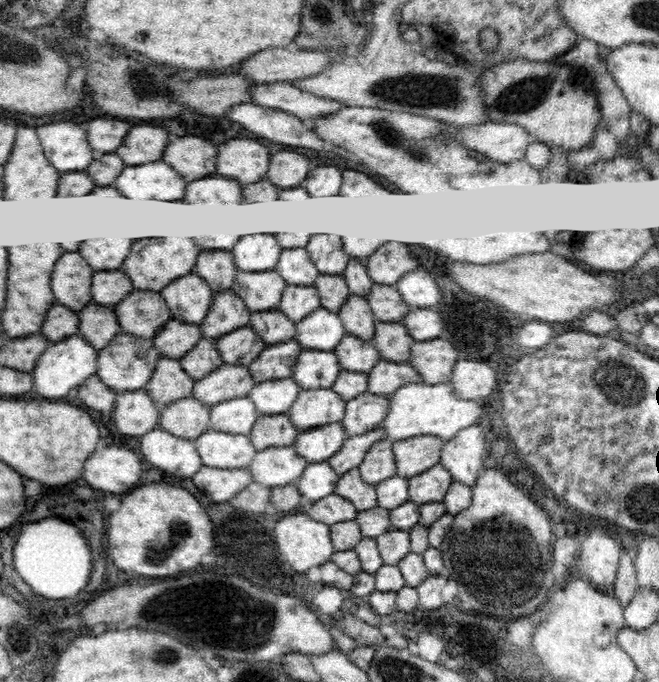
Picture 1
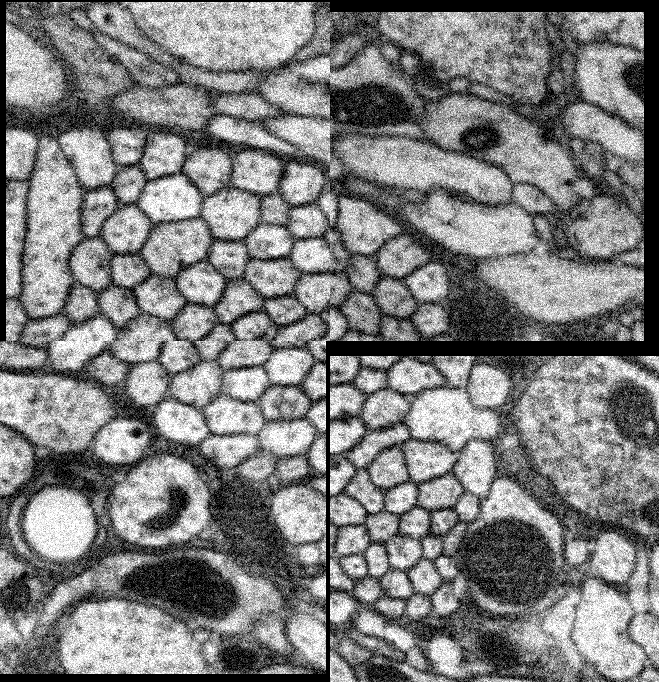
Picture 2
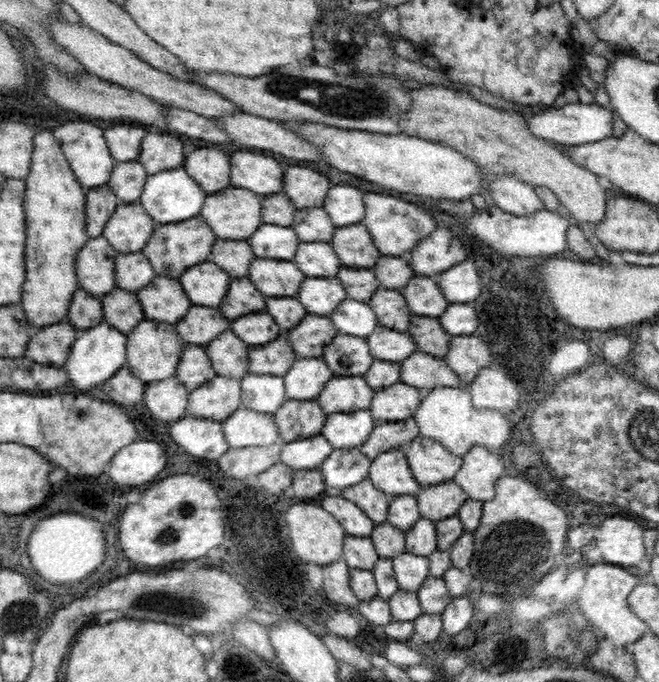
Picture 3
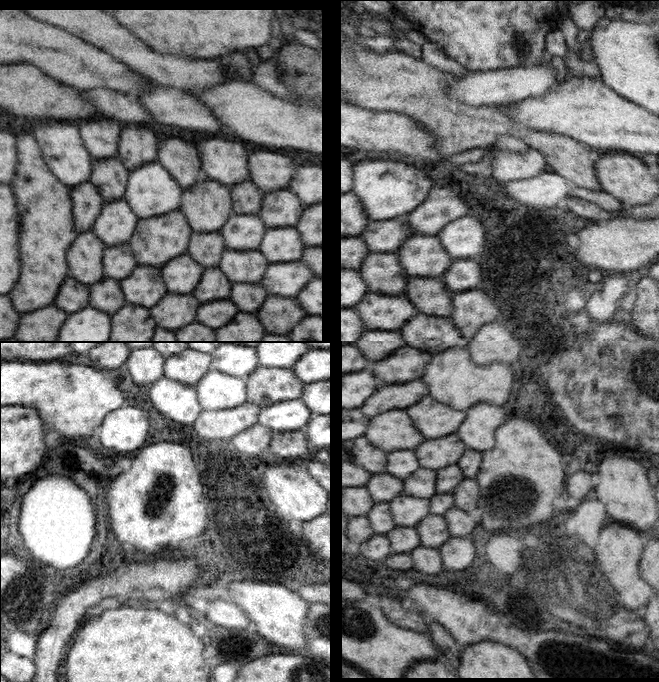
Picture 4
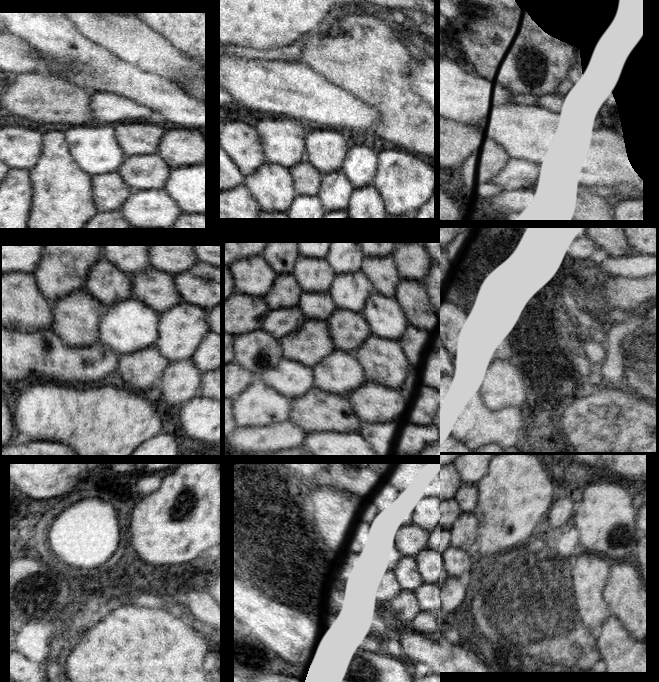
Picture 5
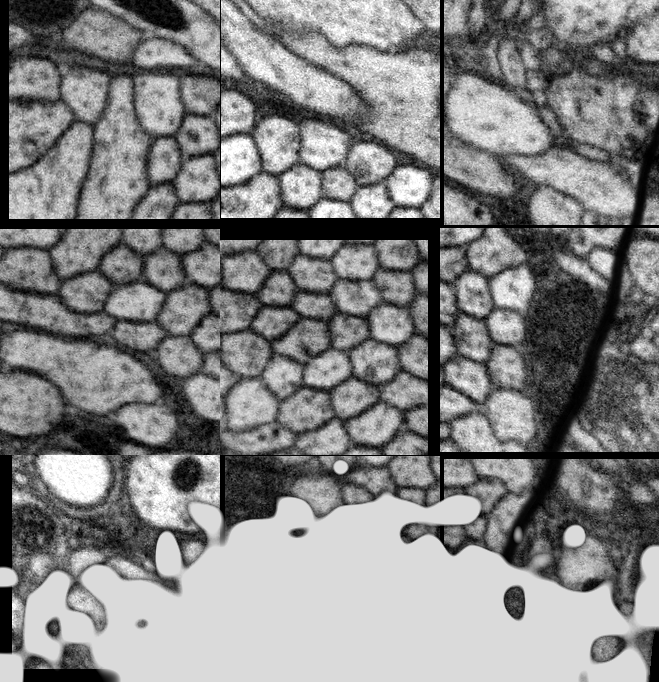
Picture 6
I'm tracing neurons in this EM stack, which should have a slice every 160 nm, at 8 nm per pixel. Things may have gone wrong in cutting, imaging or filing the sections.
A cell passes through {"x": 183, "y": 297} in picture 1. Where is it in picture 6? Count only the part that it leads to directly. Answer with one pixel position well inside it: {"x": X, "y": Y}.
{"x": 248, "y": 273}

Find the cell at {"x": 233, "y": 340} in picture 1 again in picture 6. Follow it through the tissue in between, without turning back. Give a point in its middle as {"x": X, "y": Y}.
{"x": 272, "y": 322}

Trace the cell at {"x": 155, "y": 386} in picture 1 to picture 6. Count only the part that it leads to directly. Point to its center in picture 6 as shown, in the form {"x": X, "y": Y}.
{"x": 215, "y": 334}

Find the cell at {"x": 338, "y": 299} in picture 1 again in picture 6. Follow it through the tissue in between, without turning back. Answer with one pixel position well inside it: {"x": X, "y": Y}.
{"x": 397, "y": 288}

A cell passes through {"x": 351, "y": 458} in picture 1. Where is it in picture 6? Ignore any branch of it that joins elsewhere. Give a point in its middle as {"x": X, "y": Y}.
{"x": 407, "y": 447}

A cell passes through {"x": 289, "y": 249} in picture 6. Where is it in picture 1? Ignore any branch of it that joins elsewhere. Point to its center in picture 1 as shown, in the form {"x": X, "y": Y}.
{"x": 221, "y": 269}

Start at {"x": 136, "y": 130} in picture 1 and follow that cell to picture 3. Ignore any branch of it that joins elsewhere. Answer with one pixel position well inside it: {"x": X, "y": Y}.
{"x": 160, "y": 152}

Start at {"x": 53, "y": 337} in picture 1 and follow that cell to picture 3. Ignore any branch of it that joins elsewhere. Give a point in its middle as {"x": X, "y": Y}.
{"x": 87, "y": 312}

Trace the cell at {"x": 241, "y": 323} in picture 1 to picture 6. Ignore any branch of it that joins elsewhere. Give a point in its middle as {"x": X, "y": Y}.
{"x": 280, "y": 292}

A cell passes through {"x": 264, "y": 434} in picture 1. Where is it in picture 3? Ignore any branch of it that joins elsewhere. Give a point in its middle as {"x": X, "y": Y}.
{"x": 296, "y": 419}

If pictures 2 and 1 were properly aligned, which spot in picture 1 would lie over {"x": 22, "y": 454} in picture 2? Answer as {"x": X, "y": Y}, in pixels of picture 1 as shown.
{"x": 21, "y": 482}

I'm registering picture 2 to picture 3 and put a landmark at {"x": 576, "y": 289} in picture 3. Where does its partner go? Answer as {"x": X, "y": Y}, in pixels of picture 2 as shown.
{"x": 557, "y": 286}

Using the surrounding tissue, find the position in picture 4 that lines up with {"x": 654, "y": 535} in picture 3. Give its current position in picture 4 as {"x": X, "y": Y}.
{"x": 652, "y": 486}

